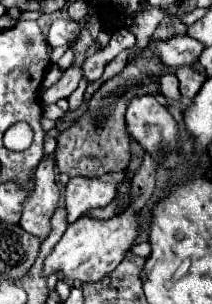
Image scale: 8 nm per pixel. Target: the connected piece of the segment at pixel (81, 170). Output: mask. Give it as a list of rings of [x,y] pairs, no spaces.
[[[151,56],[129,60],[123,72],[107,80],[91,96],[85,116],[79,122],[75,122],[71,128],[63,130],[57,138],[55,158],[57,158],[57,170],[61,174],[69,174],[69,178],[75,178],[75,176],[97,178],[101,174],[121,172],[123,168],[127,168],[131,160],[131,138],[127,134],[127,124],[125,124],[127,100],[143,92],[151,92],[155,96],[157,94],[157,78],[155,78],[157,72],[159,72],[159,64],[155,64]]]

